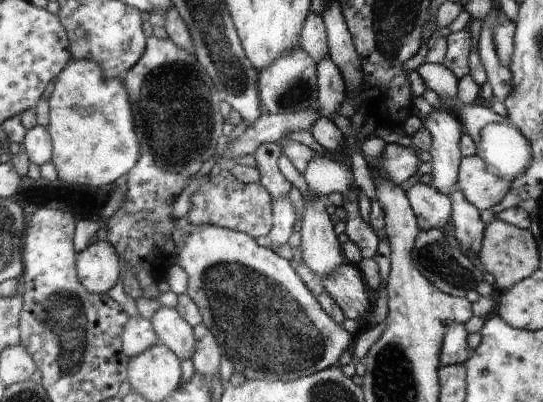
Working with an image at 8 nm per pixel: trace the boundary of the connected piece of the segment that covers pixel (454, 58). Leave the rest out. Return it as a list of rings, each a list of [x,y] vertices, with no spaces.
[[[470,23],[460,32],[449,34],[447,39],[447,55],[443,65],[451,70],[451,73],[459,81],[469,75],[469,54],[471,54],[471,34],[469,34]]]

